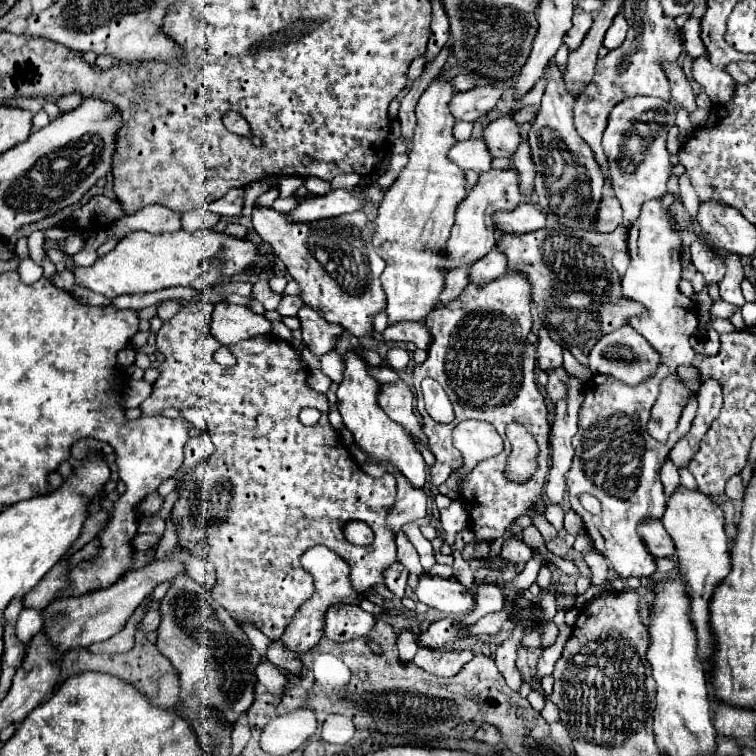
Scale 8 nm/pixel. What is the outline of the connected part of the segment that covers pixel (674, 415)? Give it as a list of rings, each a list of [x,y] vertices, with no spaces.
[[[669,374],[665,382],[661,382],[661,394],[651,410],[649,430],[653,436],[659,436],[659,430],[665,430],[665,424],[677,422],[681,410],[687,404],[687,388],[681,384],[677,374]]]

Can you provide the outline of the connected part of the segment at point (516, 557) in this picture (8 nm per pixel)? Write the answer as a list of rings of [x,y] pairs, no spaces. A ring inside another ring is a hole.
[[[509,538],[503,544],[503,552],[501,552],[505,562],[513,562],[513,564],[525,564],[531,556],[533,550],[529,548],[529,544],[525,544],[521,538]]]

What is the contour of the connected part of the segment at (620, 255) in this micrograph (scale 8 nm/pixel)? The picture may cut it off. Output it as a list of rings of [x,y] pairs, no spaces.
[[[627,251],[617,252],[612,258],[613,267],[617,270],[621,277],[624,276],[629,262],[629,254]]]

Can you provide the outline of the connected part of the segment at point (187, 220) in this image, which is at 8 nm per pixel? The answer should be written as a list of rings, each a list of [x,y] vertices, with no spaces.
[[[197,208],[189,210],[181,216],[181,228],[187,232],[197,232],[197,230],[209,230],[219,222],[219,216],[209,212],[207,208]]]

